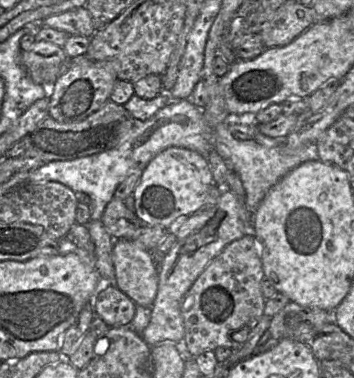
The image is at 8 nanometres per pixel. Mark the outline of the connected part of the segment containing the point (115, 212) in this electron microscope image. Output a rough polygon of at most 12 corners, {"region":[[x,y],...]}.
{"region":[[115,197],[100,220],[114,239],[130,238],[144,225]]}

